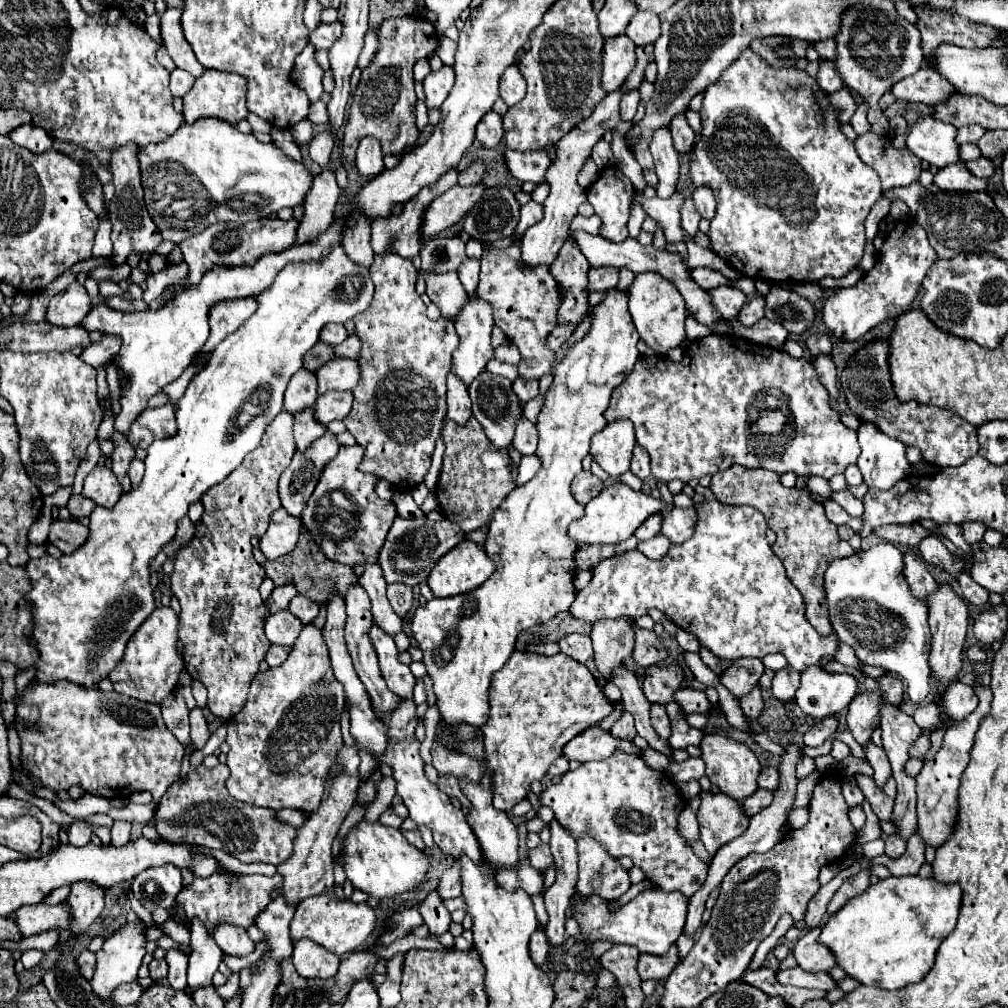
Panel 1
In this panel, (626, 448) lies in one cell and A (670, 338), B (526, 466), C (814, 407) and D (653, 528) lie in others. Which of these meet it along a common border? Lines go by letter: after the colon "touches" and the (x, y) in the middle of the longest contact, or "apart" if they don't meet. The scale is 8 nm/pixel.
A: apart
B: apart
C: touches (632, 425)
D: apart

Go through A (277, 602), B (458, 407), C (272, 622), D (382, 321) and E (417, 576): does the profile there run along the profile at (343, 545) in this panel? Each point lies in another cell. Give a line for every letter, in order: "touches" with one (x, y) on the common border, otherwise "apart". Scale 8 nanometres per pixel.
A: apart
B: apart
C: apart
D: touches (363, 459)
E: touches (385, 538)

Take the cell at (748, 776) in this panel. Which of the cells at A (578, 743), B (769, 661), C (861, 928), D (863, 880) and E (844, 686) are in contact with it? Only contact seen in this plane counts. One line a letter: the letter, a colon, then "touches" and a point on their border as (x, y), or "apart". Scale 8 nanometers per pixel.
A: apart
B: apart
C: apart
D: apart
E: apart

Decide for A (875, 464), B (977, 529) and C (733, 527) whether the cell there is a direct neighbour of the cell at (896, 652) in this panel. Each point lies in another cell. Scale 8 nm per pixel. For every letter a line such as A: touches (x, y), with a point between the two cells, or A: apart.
A: apart
B: apart
C: touches (836, 635)

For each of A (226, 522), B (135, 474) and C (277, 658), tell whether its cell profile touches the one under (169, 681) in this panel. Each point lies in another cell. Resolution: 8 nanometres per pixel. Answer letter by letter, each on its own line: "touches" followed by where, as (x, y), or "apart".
A: touches (178, 627)
B: apart
C: apart

